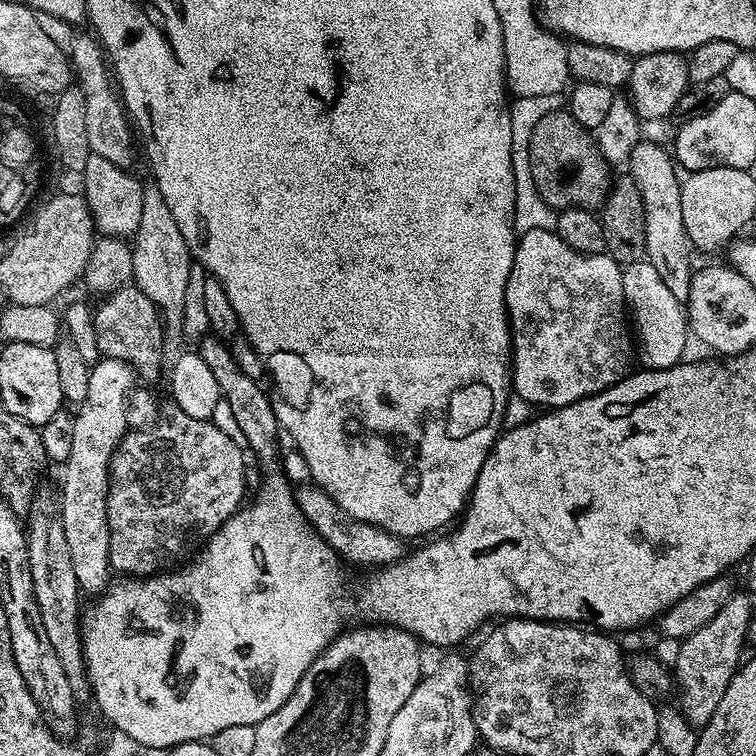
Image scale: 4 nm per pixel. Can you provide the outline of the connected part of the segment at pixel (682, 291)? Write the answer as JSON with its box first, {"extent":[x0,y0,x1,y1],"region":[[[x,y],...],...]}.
{"extent":[626,138,694,302],"region":[[[644,138],[634,146],[632,157],[626,164],[632,167],[632,181],[638,190],[642,190],[642,206],[646,206],[646,259],[652,263],[654,270],[658,270],[658,274],[662,274],[662,282],[666,282],[670,294],[682,302],[687,301],[694,271],[694,247],[682,218],[682,180],[680,176],[676,177],[678,165],[673,153]]]}

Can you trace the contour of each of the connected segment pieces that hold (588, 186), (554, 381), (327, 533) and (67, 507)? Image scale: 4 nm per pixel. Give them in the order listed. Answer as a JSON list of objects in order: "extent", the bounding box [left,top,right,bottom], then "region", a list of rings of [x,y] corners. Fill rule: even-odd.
[{"extent":[530,110,614,210],"region":[[[566,110],[546,114],[534,126],[534,134],[530,134],[530,174],[534,174],[534,186],[538,194],[550,207],[557,210],[566,208],[599,209],[608,198],[608,193],[614,183],[613,177],[608,177],[610,165],[601,156],[593,133],[581,126]]]},{"extent":[506,231,634,410],"region":[[[555,231],[519,233],[514,266],[506,282],[508,321],[512,330],[510,388],[513,393],[520,395],[530,405],[541,404],[541,409],[551,410],[598,394],[633,371],[634,336],[626,315],[623,273],[623,267],[613,256],[604,252],[582,254],[566,246]]]},{"extent":[296,486,405,570],"region":[[[304,486],[296,492],[296,501],[300,504],[300,509],[304,512],[304,519],[311,524],[312,529],[316,531],[325,542],[332,547],[333,552],[341,561],[349,565],[361,564],[364,570],[375,570],[386,564],[393,564],[405,555],[405,541],[401,537],[390,534],[382,530],[377,524],[367,524],[361,520],[353,520],[347,516],[320,488],[315,486]]]},{"extent":[58,358,134,594],"region":[[[100,358],[89,367],[86,398],[75,409],[74,443],[70,458],[62,465],[64,485],[60,488],[58,519],[70,546],[77,586],[81,593],[99,594],[110,583],[110,530],[108,529],[108,463],[124,433],[129,431],[126,406],[134,387],[132,367],[125,360]]]}]

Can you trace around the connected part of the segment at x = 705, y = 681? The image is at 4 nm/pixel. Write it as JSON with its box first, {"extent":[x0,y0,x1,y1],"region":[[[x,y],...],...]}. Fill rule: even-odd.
{"extent":[674,592,754,728],"region":[[[734,592],[726,602],[726,605],[722,606],[721,610],[718,610],[714,618],[710,622],[702,626],[702,629],[696,630],[694,634],[690,635],[684,641],[679,643],[679,648],[676,654],[676,662],[674,664],[674,678],[678,685],[678,692],[680,688],[680,706],[683,714],[687,720],[694,724],[696,728],[704,727],[708,724],[710,718],[714,716],[714,711],[718,708],[719,702],[722,700],[726,689],[732,681],[733,674],[739,671],[739,665],[742,660],[742,648],[746,646],[749,622],[754,618],[754,612],[752,612],[751,595],[746,592]]]}

